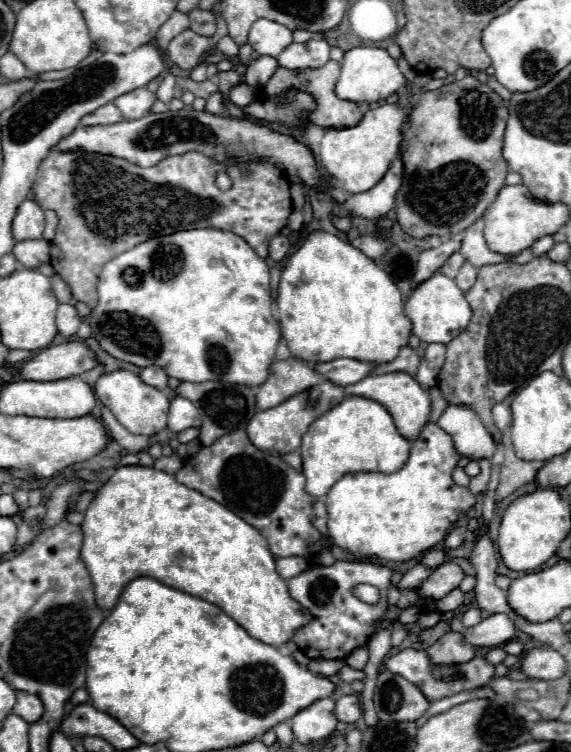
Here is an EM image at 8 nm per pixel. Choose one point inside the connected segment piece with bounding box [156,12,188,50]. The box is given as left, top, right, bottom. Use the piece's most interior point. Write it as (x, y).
(177, 22)

